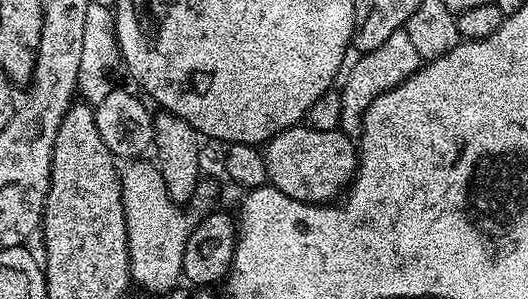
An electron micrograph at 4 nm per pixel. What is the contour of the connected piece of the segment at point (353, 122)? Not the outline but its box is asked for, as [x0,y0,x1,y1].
[340,29,422,137]

